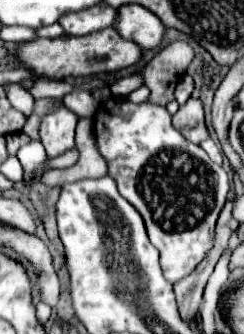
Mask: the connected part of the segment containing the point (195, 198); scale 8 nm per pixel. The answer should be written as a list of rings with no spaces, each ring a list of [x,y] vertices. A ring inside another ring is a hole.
[[[112,96],[100,104],[94,116],[94,134],[102,156],[108,162],[110,176],[118,184],[118,192],[142,214],[150,242],[160,252],[160,264],[168,282],[178,282],[194,272],[194,268],[204,260],[214,244],[214,230],[220,210],[226,204],[228,194],[228,174],[226,170],[212,162],[208,154],[188,142],[174,126],[172,116],[166,108],[154,106],[150,102],[132,104],[128,98]]]

